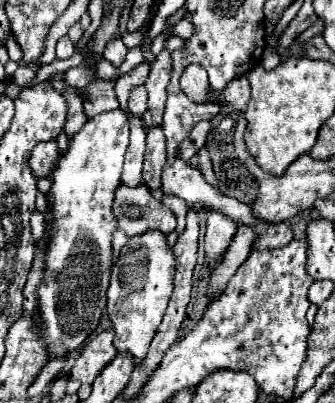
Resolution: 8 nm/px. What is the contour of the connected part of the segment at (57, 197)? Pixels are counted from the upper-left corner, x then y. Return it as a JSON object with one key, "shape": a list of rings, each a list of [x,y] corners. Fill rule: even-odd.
{"shape":[[[120,108],[102,112],[88,118],[52,172],[48,202],[56,212],[56,232],[52,232],[52,248],[48,248],[46,276],[38,286],[38,310],[44,318],[44,340],[50,358],[82,348],[106,308],[106,288],[112,268],[110,238],[116,230],[112,200],[116,184],[120,184],[126,146],[126,114]]]}

